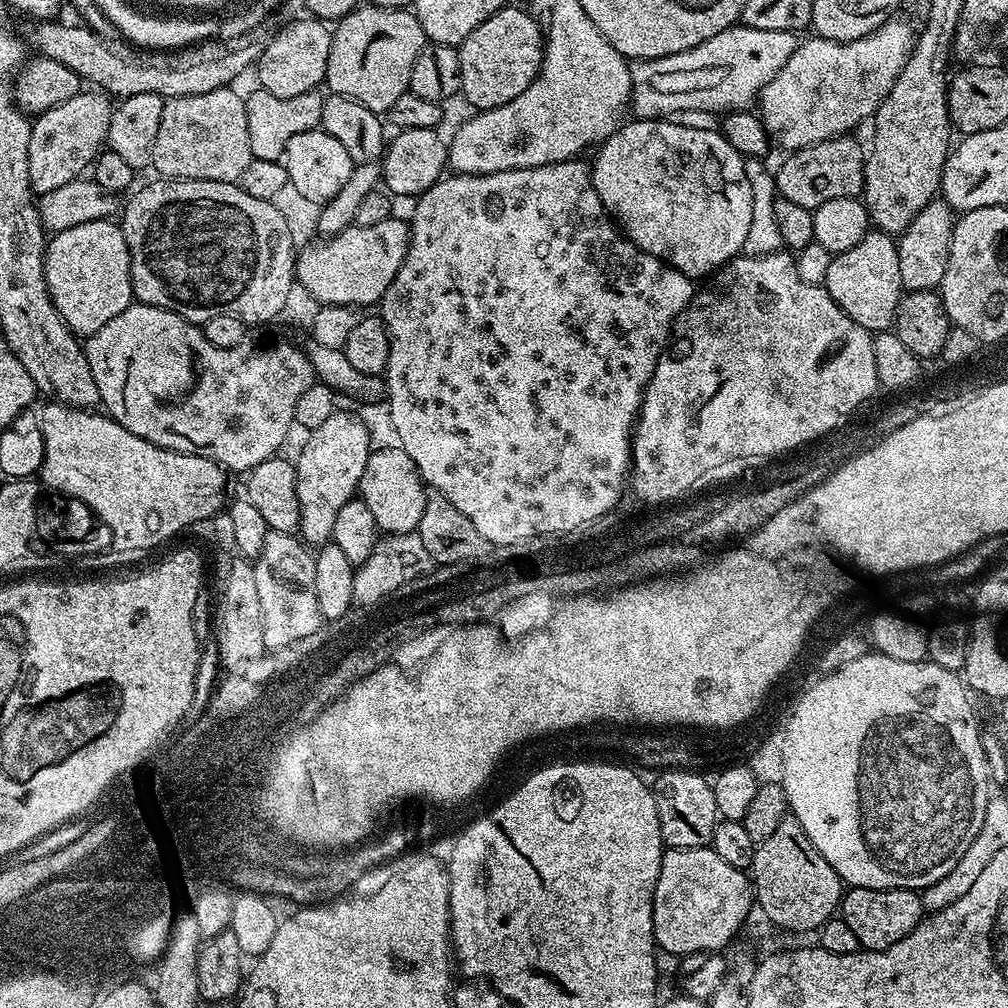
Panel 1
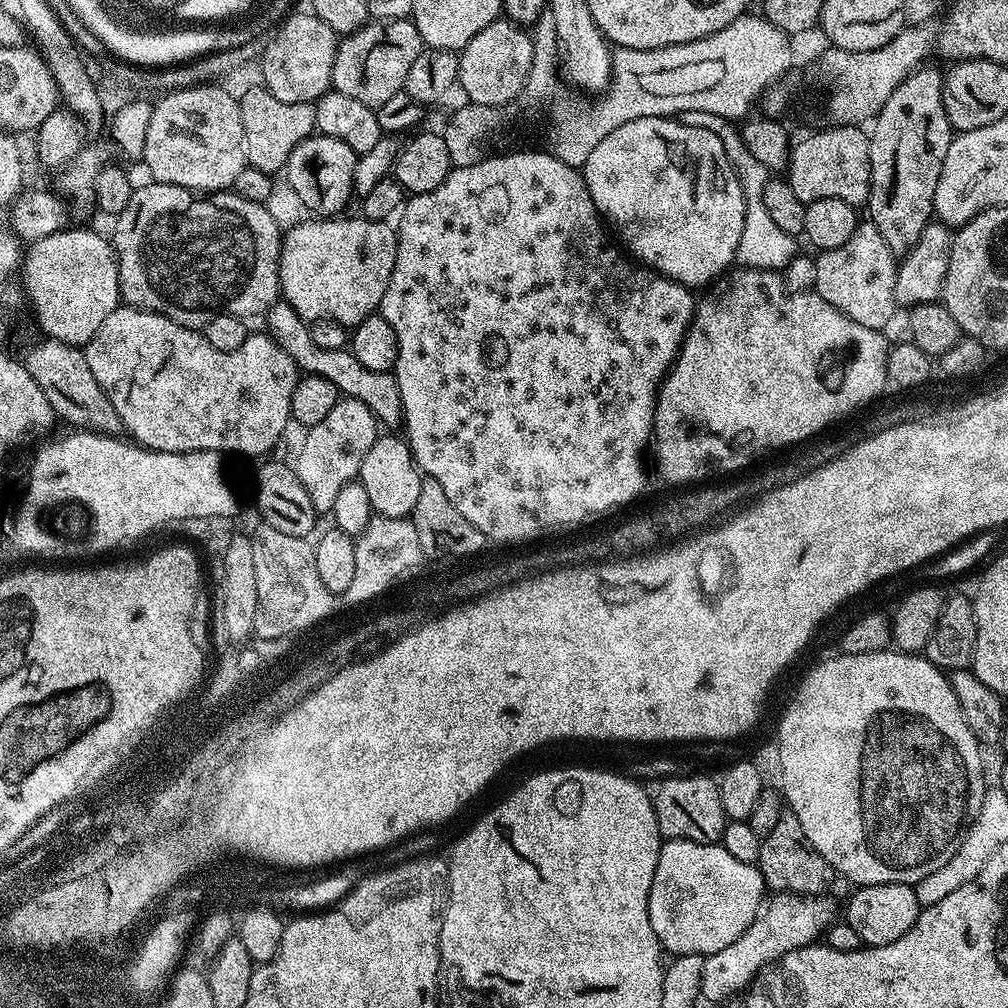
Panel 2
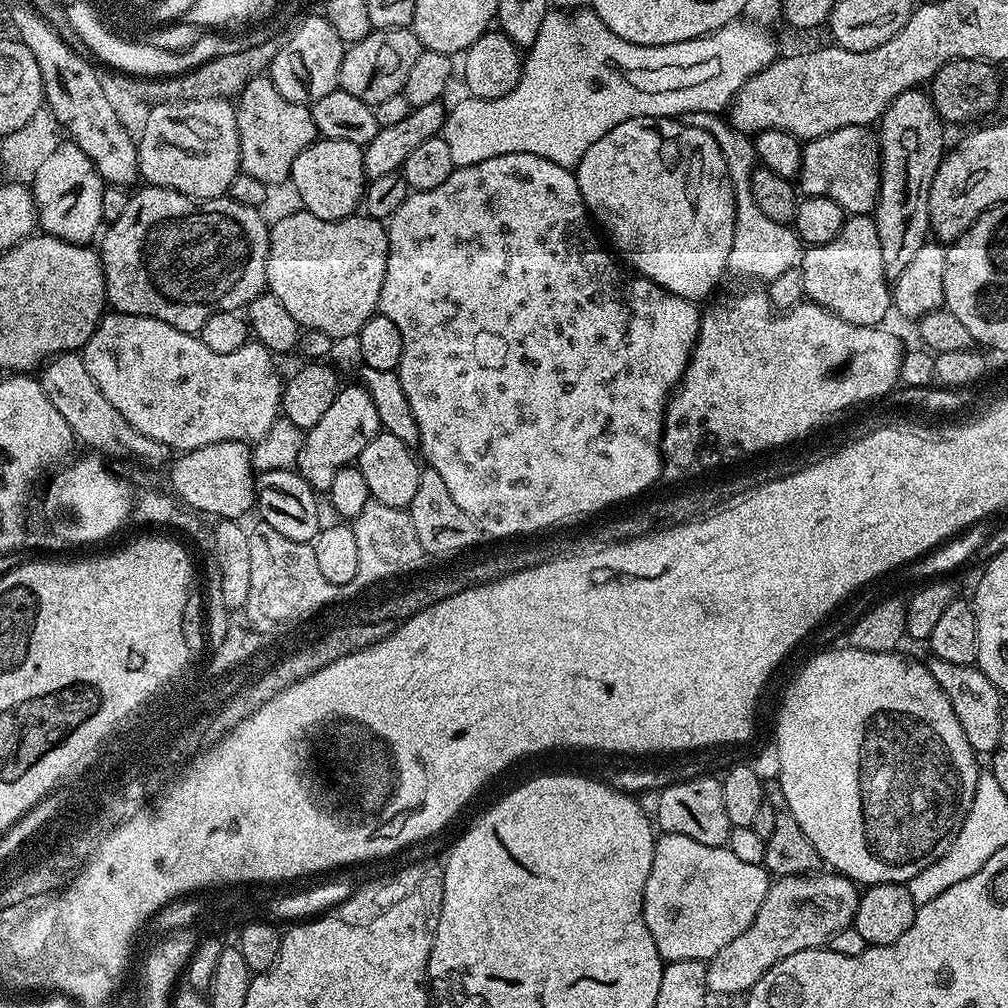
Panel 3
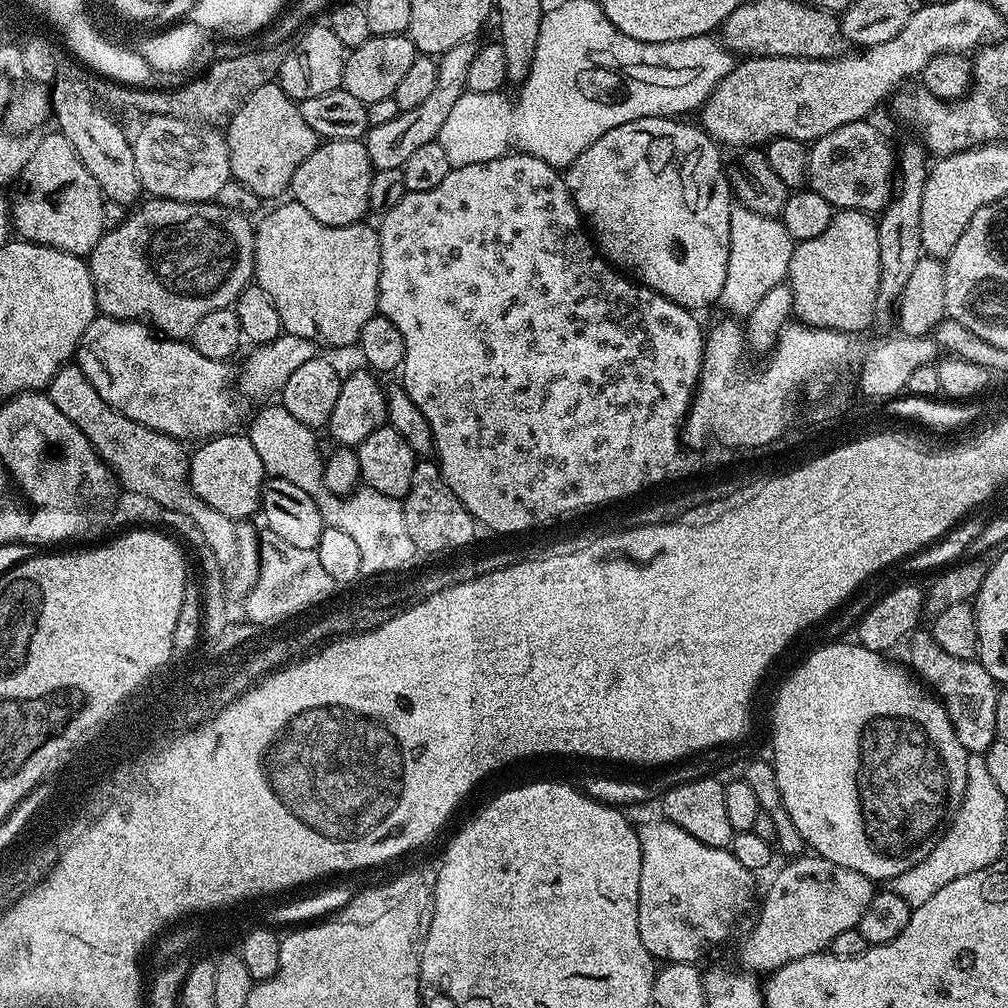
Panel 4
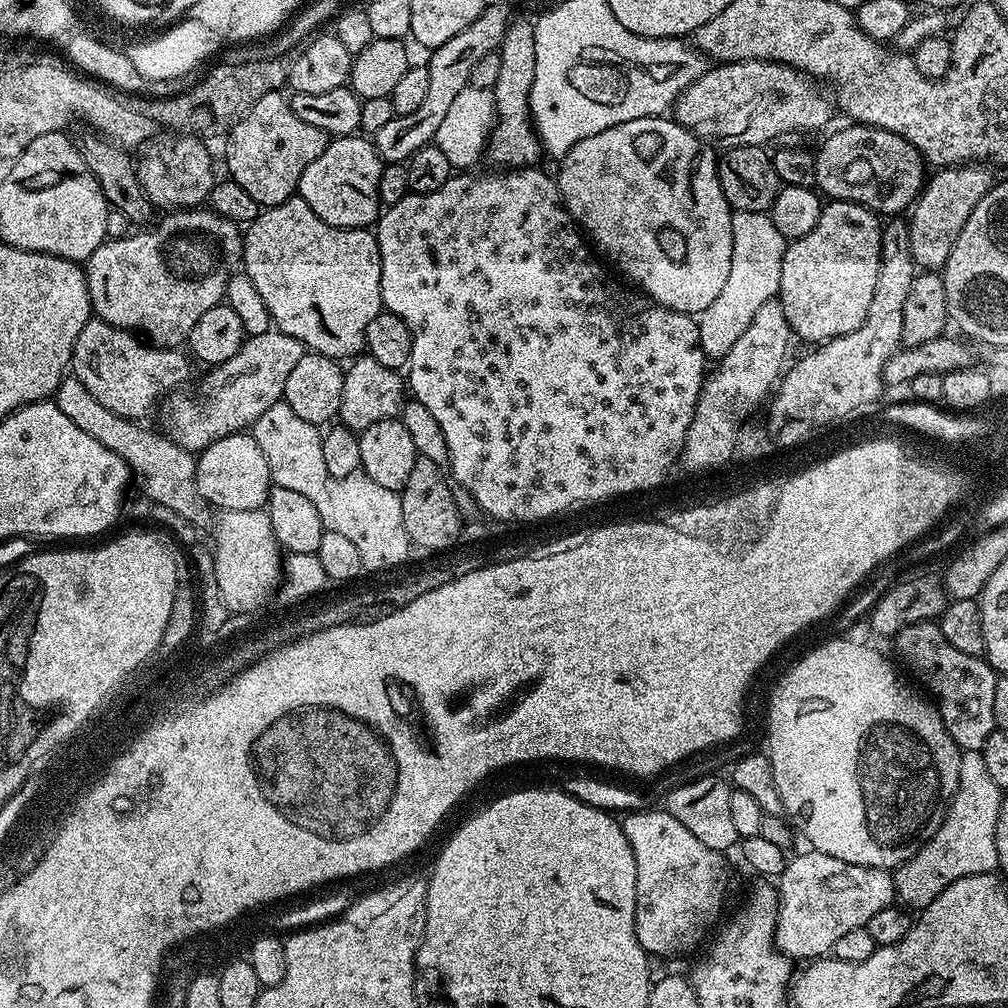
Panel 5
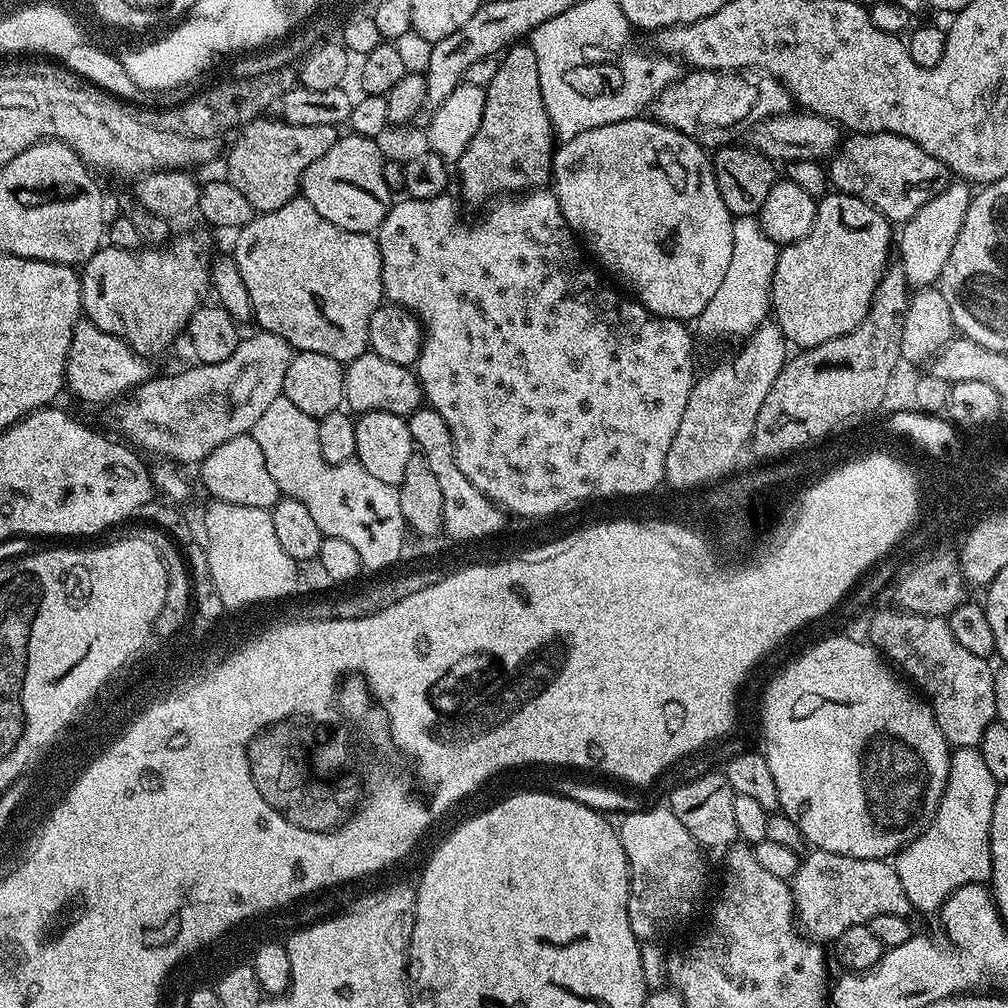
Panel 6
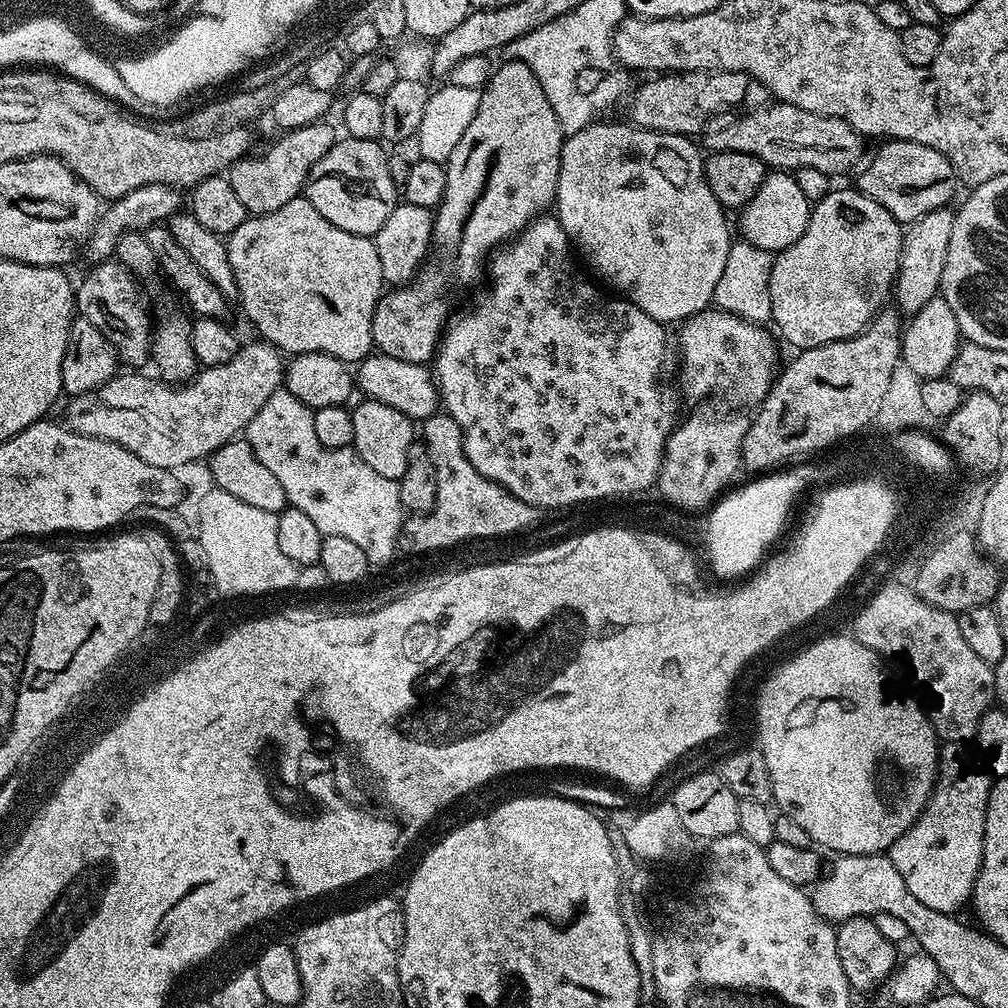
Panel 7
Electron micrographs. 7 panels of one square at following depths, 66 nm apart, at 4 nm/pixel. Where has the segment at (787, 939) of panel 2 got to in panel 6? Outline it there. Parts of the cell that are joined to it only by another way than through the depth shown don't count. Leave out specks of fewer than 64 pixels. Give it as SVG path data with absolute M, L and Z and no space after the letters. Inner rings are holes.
M812 850L799 861L790 887L799 927L817 942L835 942L850 926L867 925L879 916L908 918L914 912L910 898L902 890L902 882L898 882L895 867L888 860L850 858Z

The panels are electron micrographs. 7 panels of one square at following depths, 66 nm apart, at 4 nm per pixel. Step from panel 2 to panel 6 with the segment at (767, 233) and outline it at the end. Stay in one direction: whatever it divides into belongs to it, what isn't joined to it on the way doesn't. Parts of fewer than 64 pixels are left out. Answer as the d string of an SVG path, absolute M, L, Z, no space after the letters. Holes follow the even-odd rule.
M755 215L735 217L735 219L733 219L732 221L732 229L734 230L734 250L730 250L730 266L727 268L725 276L722 277L722 283L718 285L718 291L714 294L714 298L710 298L710 302L706 302L706 310L702 310L702 314L696 317L694 321L694 328L695 327L697 328L697 329L695 328L695 331L698 333L698 336L699 336L698 331L700 331L700 336L704 340L724 340L727 338L727 336L740 336L739 338L747 338L752 335L753 330L755 330L755 328L758 325L765 323L765 321L769 319L772 310L772 283L774 282L774 266L778 266L778 258L780 257L780 248L774 243L774 241L772 241L772 239L768 235L765 234L765 232L762 230L762 226L760 225L759 219L757 219Z

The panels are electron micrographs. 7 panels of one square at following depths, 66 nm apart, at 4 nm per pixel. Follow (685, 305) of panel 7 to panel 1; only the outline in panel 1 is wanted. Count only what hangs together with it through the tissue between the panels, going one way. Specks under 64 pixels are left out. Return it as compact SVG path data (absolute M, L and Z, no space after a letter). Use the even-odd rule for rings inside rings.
M639 118L629 119L620 125L610 139L599 145L596 161L591 161L592 181L594 190L598 190L598 198L602 198L604 209L609 216L613 217L615 223L619 225L625 236L634 242L634 246L641 248L646 254L658 258L663 264L669 264L672 268L677 268L684 276L693 278L708 278L717 270L724 267L729 260L741 255L746 242L746 234L750 231L750 217L753 213L754 197L750 195L750 178L746 178L744 169L745 157L730 146L730 142L719 131L711 128L691 128L670 122L666 118L655 120L641 120Z

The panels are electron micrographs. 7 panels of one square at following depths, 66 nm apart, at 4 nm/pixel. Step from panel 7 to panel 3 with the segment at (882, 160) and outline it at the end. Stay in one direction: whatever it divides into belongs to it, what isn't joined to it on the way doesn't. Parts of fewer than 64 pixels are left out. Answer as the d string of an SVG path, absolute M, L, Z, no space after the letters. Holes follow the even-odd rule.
M842 126L842 130L807 141L803 149L798 188L804 196L830 198L854 216L875 213L880 189L880 142L871 127Z

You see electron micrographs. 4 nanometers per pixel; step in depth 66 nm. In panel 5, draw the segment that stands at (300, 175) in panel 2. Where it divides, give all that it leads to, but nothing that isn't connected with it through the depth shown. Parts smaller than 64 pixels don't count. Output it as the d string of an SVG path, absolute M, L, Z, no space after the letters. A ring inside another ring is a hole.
M367 135L337 136L329 139L326 150L302 170L298 195L322 222L330 222L330 226L368 228L377 223L382 212L378 178L384 166L385 161L381 160L375 143Z

